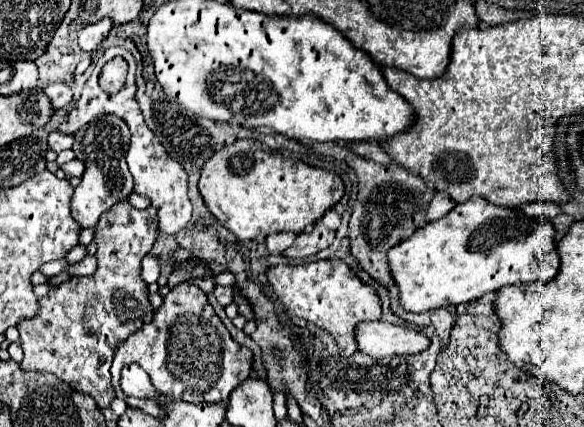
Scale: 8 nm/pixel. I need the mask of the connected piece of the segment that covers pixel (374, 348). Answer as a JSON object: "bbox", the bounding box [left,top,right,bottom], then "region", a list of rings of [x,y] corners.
{"bbox":[357,321,429,357],"region":[[[367,321],[357,325],[357,351],[369,357],[391,357],[419,353],[429,347],[429,337],[409,327],[397,327],[385,321]]]}

